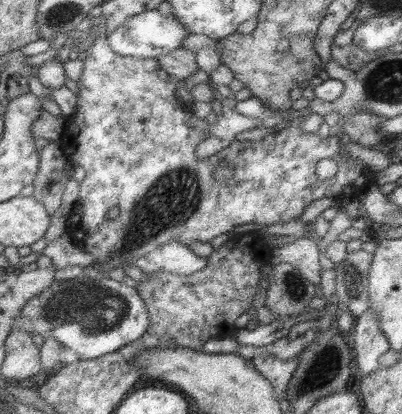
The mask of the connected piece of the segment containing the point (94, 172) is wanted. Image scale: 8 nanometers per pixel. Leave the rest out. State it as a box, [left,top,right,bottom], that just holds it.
[65,35,374,275]

